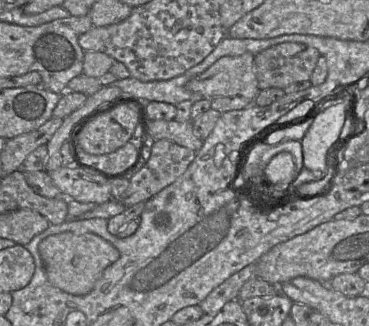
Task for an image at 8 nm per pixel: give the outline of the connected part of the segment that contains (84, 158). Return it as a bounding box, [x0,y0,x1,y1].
[78,133,141,175]

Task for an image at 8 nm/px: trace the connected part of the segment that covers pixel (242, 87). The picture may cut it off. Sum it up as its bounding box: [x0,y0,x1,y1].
[188,52,259,100]

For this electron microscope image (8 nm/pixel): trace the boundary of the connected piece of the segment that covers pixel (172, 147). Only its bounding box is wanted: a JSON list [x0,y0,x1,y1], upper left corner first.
[117,140,195,208]

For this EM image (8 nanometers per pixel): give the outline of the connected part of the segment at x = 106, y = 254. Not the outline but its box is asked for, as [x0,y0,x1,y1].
[38,232,119,294]

